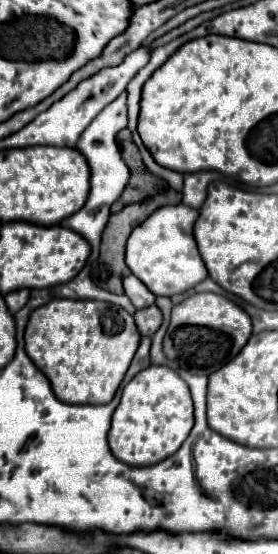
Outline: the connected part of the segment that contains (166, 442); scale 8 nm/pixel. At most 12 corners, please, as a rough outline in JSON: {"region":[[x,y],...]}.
{"region":[[167,365],[123,389],[109,447],[153,465],[187,439],[193,399]]}

